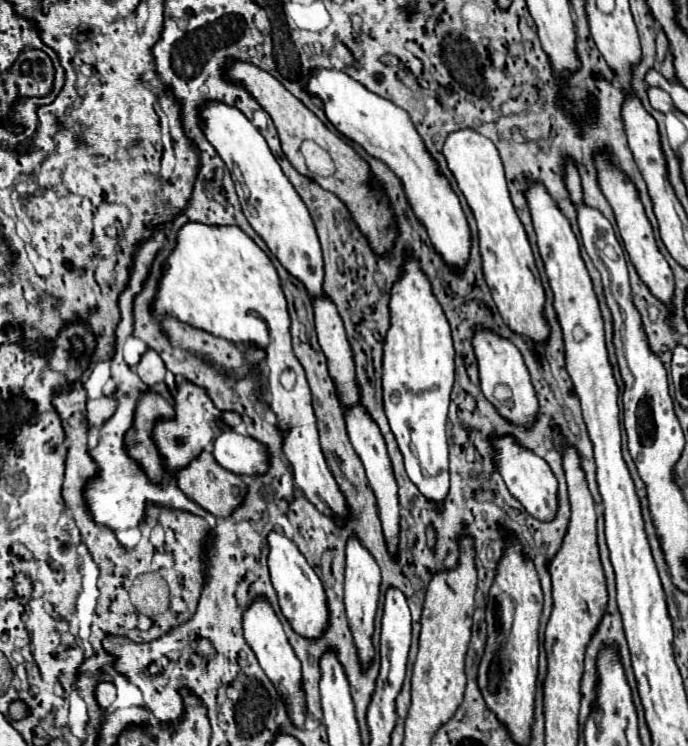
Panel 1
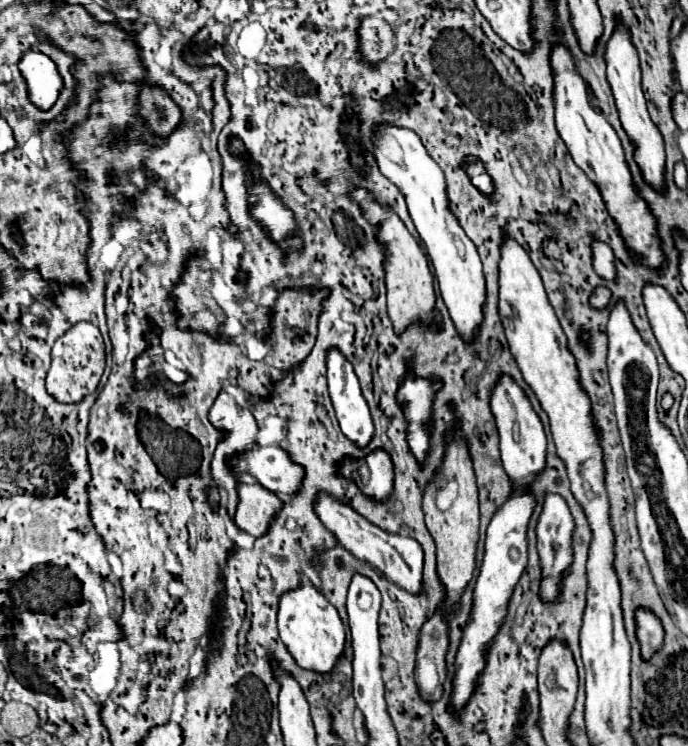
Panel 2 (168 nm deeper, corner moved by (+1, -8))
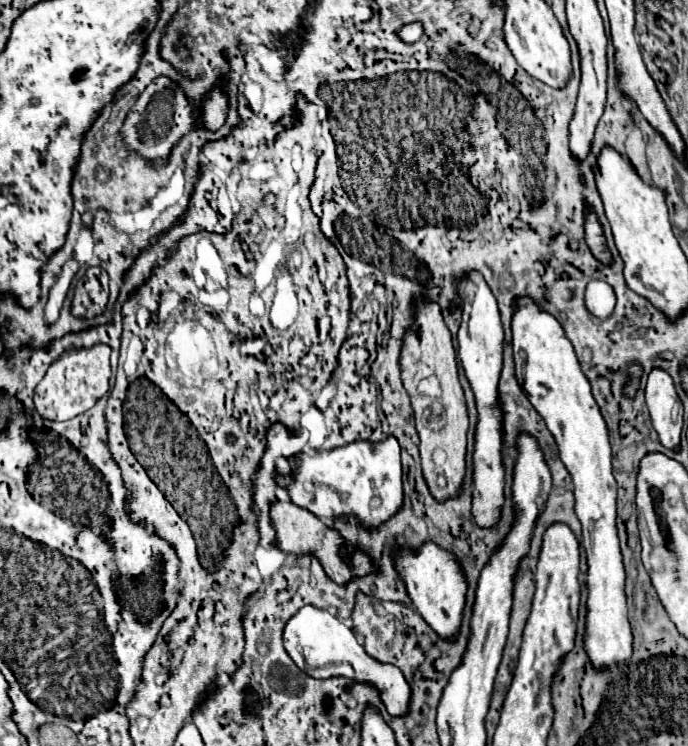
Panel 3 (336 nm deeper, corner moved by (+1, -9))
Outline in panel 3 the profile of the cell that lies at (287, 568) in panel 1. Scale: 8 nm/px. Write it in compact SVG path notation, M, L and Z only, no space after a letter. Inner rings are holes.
M303 606L283 630L283 644L293 662L313 678L331 678L331 676L347 676L357 682L369 682L379 690L379 698L391 716L405 716L409 712L411 690L397 666L389 666L385 662L377 662L369 658L365 648L357 642L351 628L347 628L341 620L337 620L327 610L315 606Z

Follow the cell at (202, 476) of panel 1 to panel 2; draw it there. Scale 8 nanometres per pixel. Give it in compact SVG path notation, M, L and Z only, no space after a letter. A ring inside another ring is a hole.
M239 483L237 495L239 503L233 519L235 525L253 537L261 537L267 531L271 519L275 517L275 511L281 507L281 499L267 489L261 489L261 485L257 483Z

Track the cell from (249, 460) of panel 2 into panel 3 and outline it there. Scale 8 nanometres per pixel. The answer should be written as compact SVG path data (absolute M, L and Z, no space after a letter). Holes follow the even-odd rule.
M389 436L385 442L353 442L317 456L299 454L289 460L291 472L287 476L287 492L291 502L313 512L323 522L333 522L343 516L355 516L365 530L385 524L403 502L399 442ZM299 468L299 476L295 470Z

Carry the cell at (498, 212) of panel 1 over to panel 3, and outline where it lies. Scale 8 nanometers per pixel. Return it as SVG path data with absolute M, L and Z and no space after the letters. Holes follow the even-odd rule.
M531 298L517 300L517 312L511 322L513 328L513 356L517 366L517 380L523 386L525 394L529 396L533 408L543 416L547 428L557 440L559 454L567 470L573 478L573 494L575 494L575 512L583 526L583 548L587 552L589 572L587 572L587 632L585 632L585 650L595 668L607 668L611 664L619 664L631 658L631 628L627 620L627 604L625 604L625 570L621 562L619 538L615 528L615 498L617 498L617 484L611 472L611 446L605 420L599 412L599 406L591 394L591 384L581 372L581 366L575 358L571 342L565 338L561 324L555 316L541 312L541 308Z

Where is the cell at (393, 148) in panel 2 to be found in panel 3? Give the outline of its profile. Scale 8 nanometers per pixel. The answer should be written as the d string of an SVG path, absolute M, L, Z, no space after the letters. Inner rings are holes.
M471 272L459 284L459 296L463 300L463 322L459 328L459 358L465 376L471 384L477 404L477 424L473 442L473 490L471 490L471 514L477 526L495 526L501 518L505 502L505 468L503 468L503 410L499 402L497 382L503 368L503 326L499 318L497 300L479 272Z

